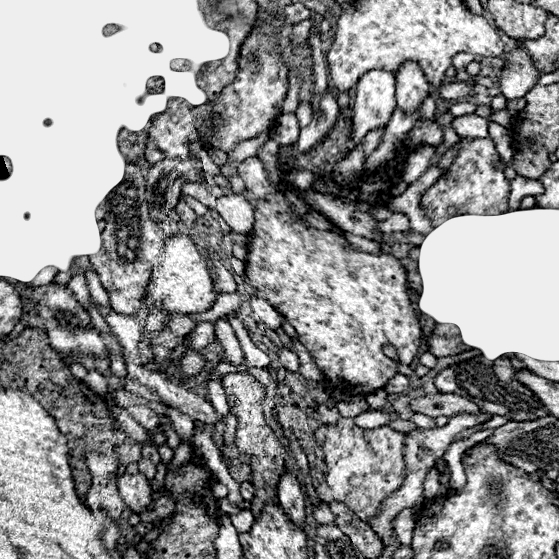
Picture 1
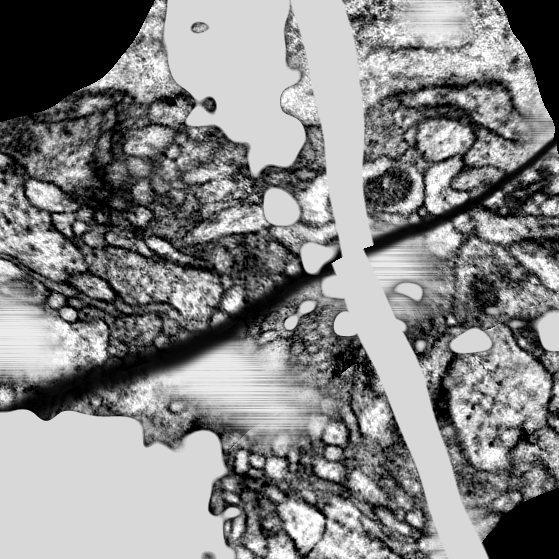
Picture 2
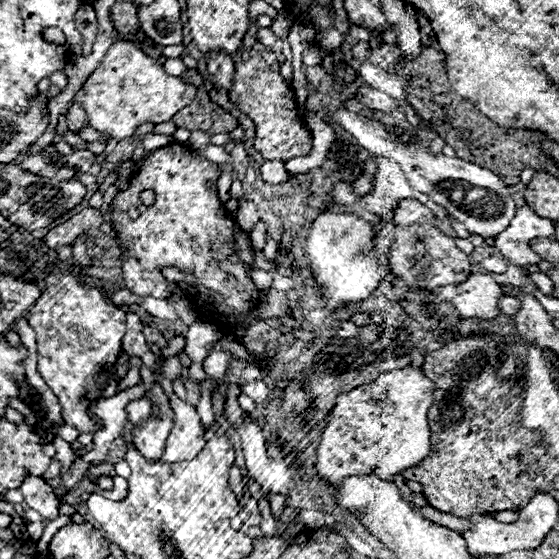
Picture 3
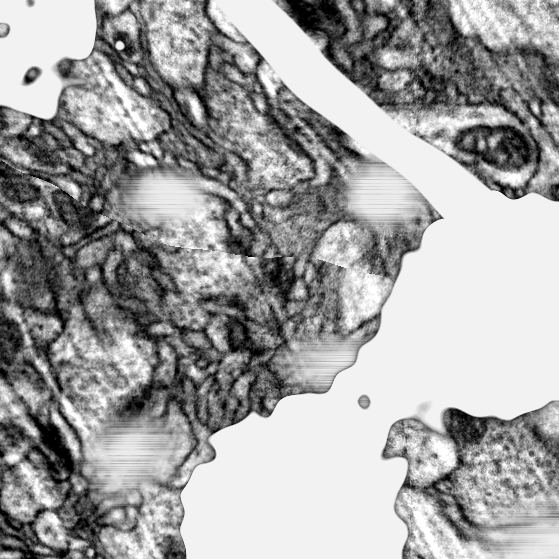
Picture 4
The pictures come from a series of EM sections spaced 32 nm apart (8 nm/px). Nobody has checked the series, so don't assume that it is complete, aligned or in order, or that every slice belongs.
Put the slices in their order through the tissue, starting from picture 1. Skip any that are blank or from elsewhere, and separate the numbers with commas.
1, 2, 3, 4

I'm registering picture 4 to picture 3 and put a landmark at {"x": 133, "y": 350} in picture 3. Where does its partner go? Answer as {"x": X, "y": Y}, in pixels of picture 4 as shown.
{"x": 163, "y": 382}

